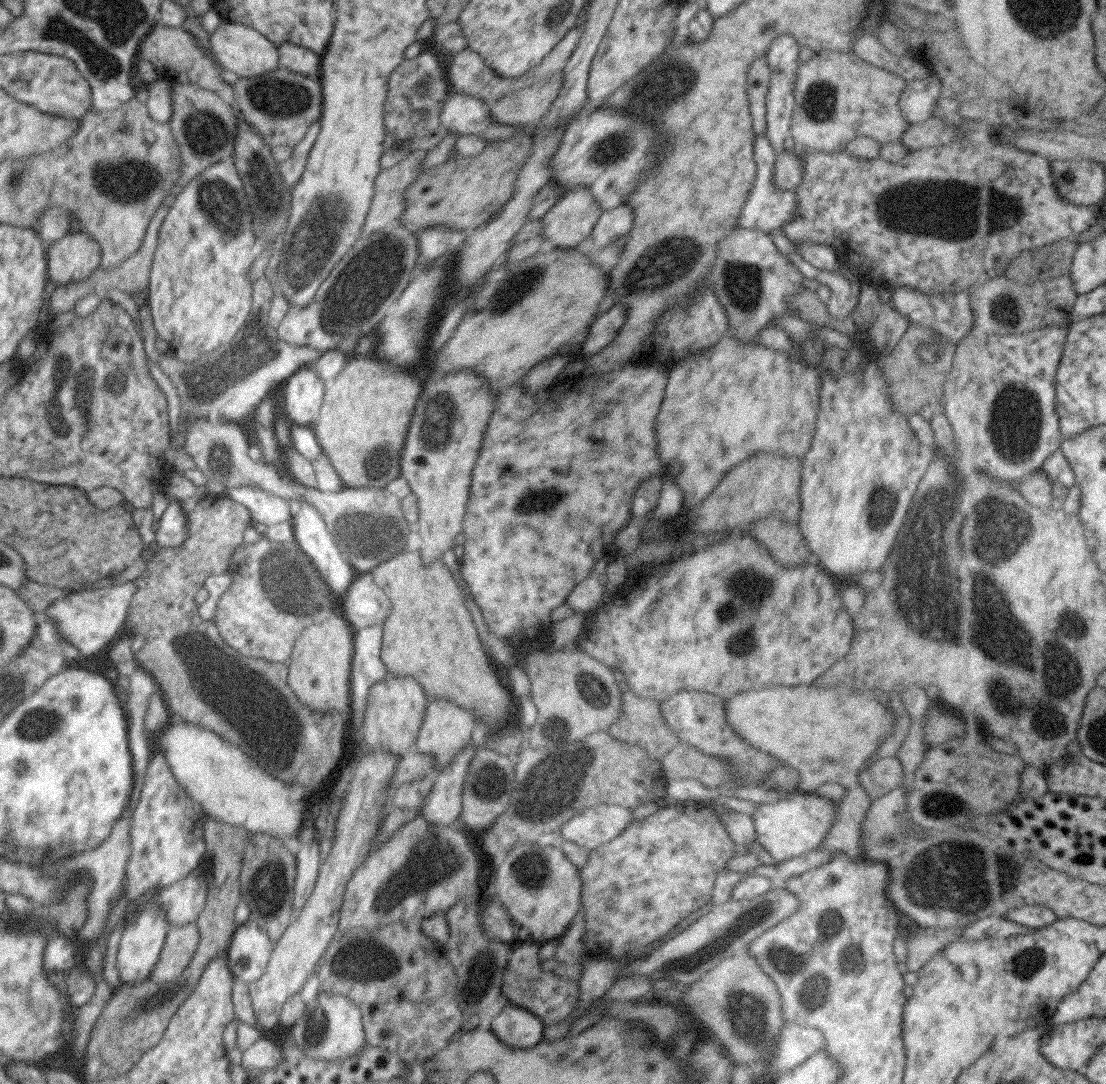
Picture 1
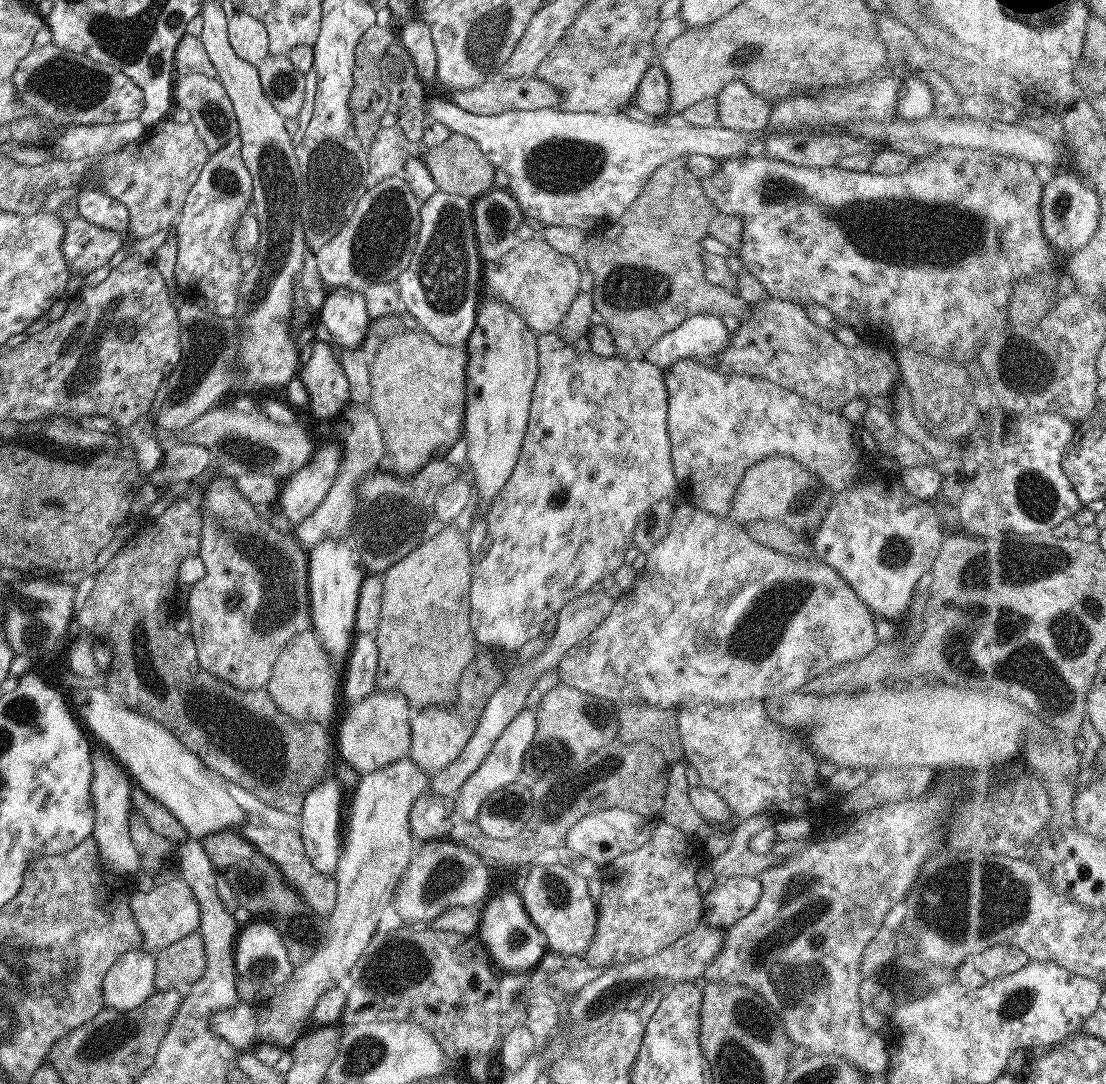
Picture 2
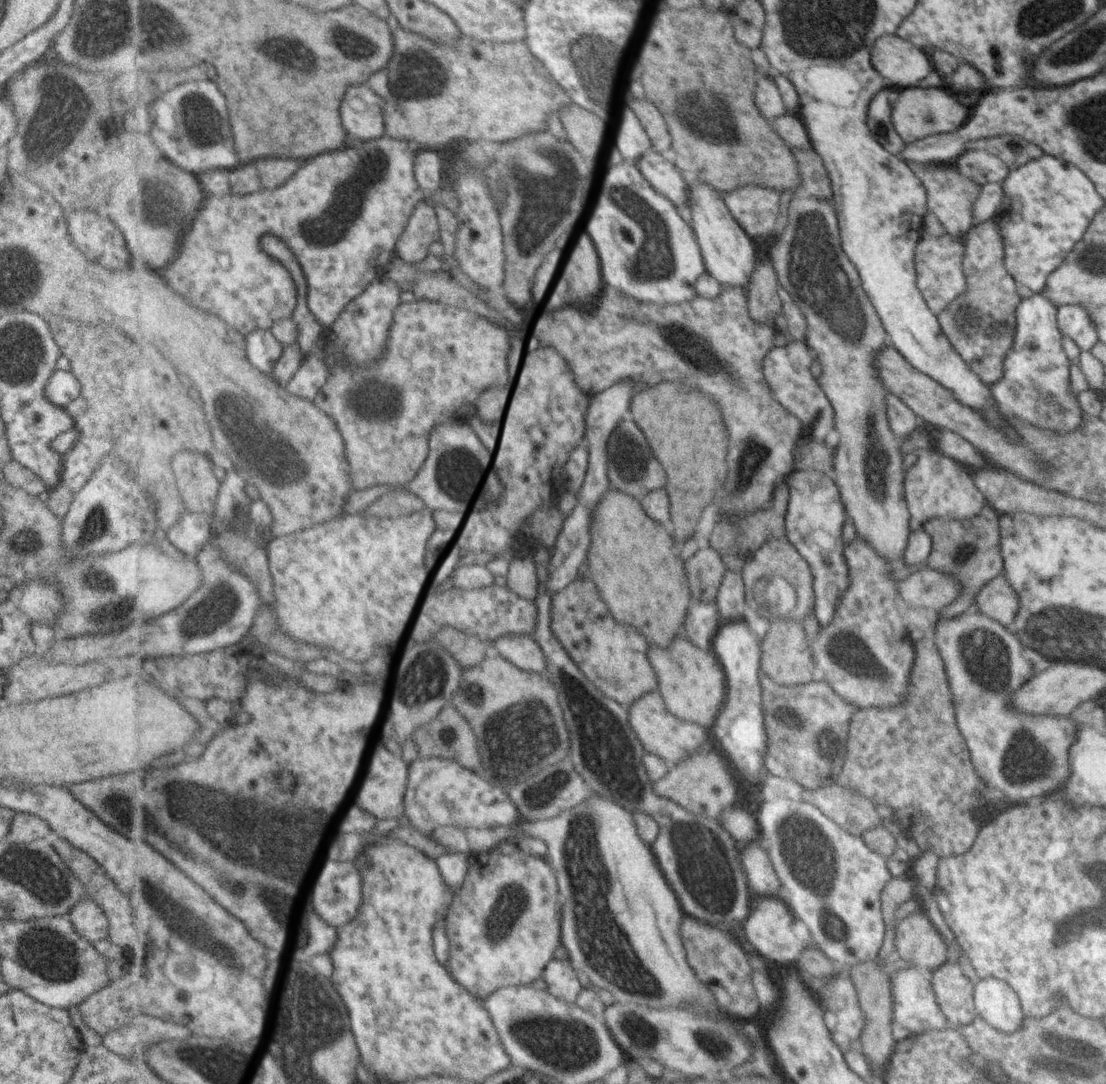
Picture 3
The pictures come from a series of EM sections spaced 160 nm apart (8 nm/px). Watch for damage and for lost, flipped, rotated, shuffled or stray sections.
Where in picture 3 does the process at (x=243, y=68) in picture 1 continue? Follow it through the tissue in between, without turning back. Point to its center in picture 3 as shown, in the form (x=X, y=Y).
(x=899, y=63)

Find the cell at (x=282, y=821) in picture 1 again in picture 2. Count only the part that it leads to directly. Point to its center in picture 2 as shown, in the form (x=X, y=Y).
(x=169, y=773)

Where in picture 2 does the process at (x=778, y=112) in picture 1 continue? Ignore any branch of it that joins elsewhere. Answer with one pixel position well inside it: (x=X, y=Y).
(x=739, y=109)

